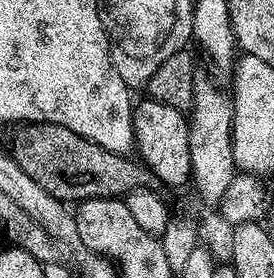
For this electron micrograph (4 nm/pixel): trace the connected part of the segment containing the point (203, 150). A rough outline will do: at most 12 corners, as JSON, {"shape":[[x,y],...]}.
{"shape":[[205,77],[189,119],[191,181],[213,205],[233,166],[233,107]]}

